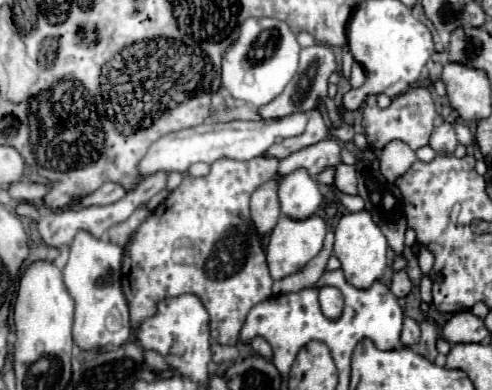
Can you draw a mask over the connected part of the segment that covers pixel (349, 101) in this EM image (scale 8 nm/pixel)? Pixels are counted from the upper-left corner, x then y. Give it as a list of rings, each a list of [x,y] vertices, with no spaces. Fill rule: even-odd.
[[[352,89],[342,98],[342,107],[345,111],[355,111],[362,103],[364,103],[367,97],[358,97],[358,89]]]

